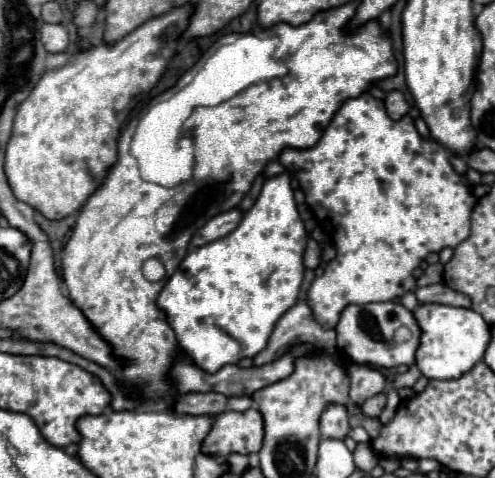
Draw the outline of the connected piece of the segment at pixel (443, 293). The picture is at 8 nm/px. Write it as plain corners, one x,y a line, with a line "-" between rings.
444,283
420,287
420,289
416,289
416,297
418,297
418,303
444,303
444,305
456,305
456,307
460,305
464,309
472,307
472,303
466,295
450,289

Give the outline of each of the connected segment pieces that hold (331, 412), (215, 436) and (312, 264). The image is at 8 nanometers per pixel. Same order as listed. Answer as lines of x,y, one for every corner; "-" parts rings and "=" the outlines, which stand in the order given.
328,405
320,417
320,435
324,439
344,439
350,431
350,415
344,405
=
248,409
242,413
238,413
238,411
220,413
212,419
212,429
202,443
202,453
212,455
212,457
228,457
230,453
240,453
240,455
258,453
262,447
262,437
264,437
262,423
264,421
262,421
262,415
258,409
=
308,239
306,251
304,251
304,265
308,269
316,269
320,265
320,245
314,239

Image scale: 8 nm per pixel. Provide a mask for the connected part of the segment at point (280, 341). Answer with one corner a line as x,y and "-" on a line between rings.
300,299
278,319
268,345
254,357
254,365
264,365
280,359
284,351
296,343
312,343
328,353
338,353
334,329
324,329
316,321
306,299

